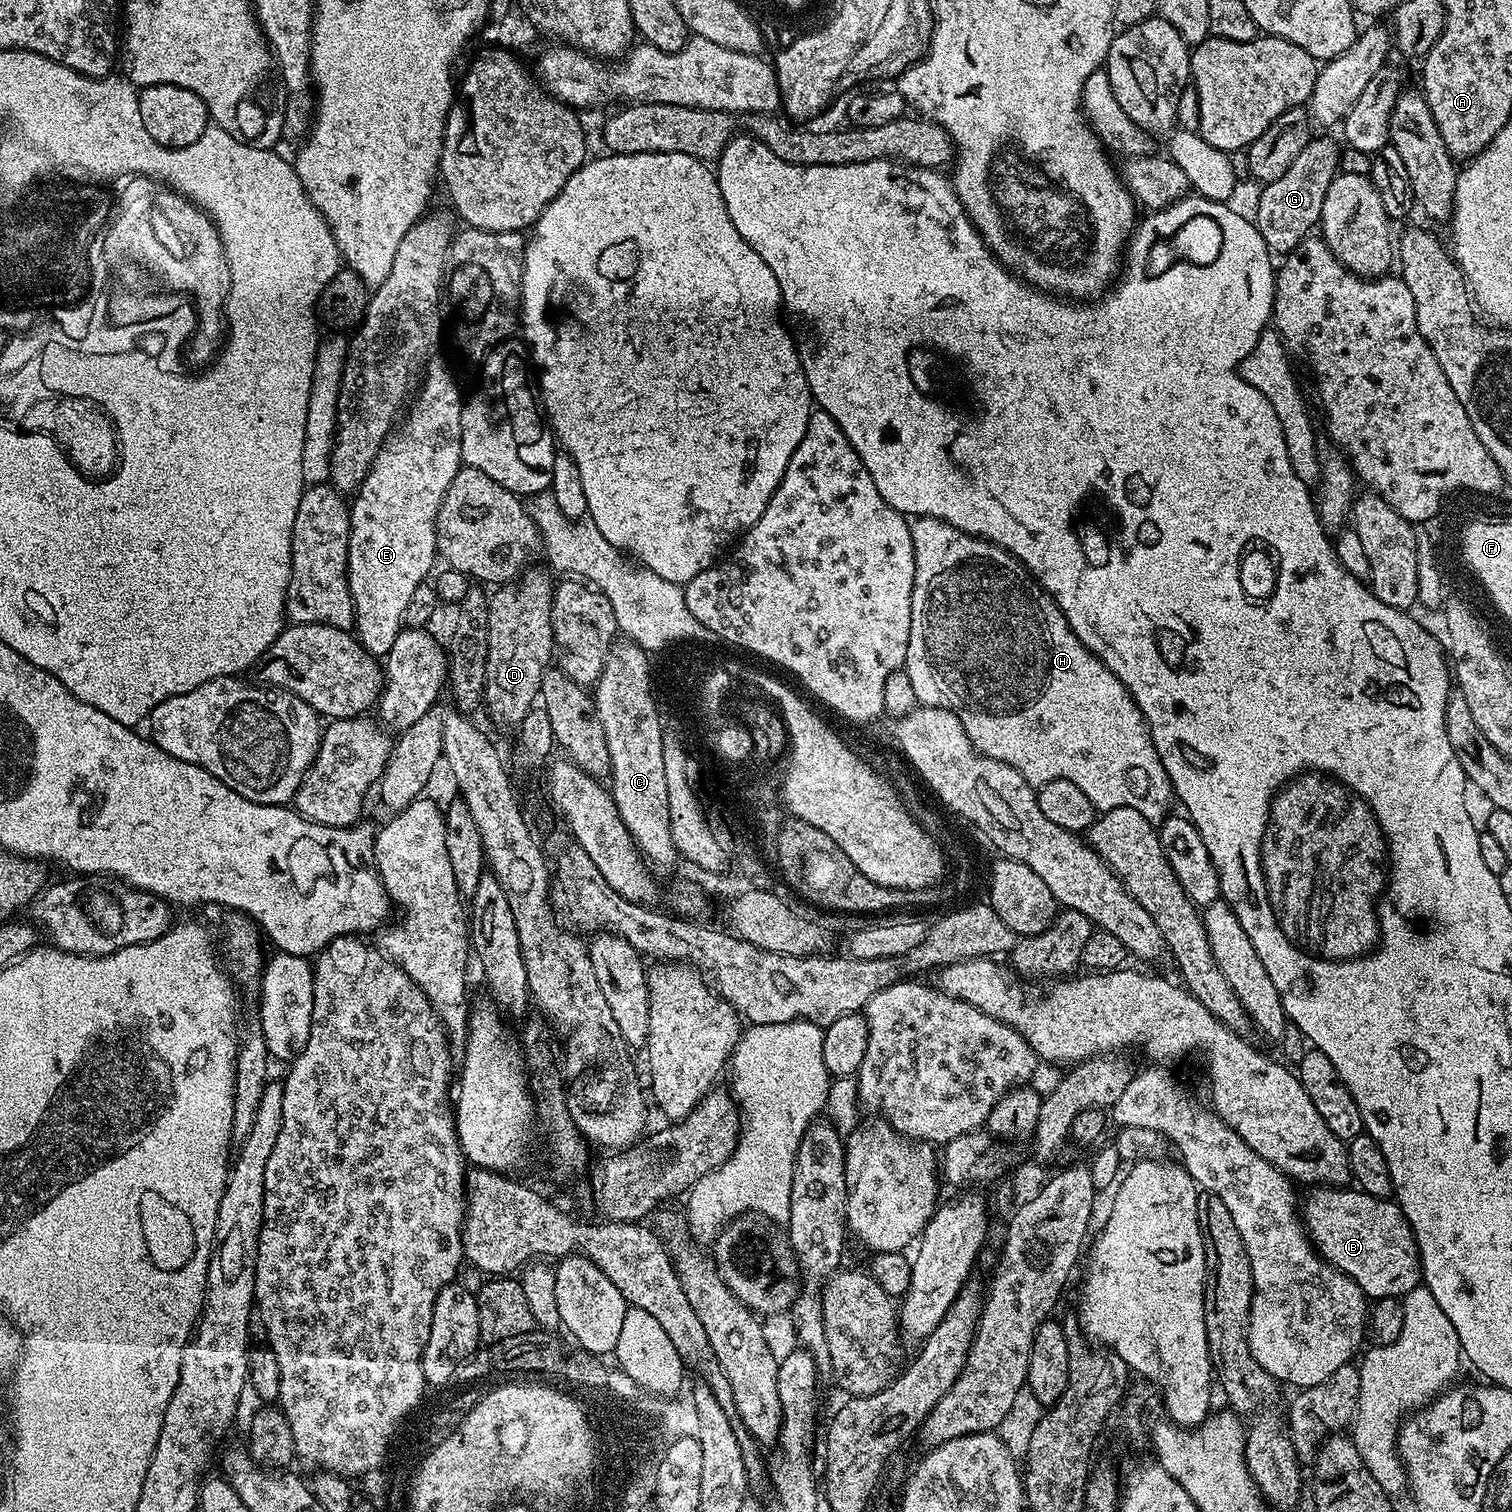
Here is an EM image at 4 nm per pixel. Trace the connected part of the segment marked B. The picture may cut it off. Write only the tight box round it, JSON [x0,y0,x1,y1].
[1304,1186,1421,1301]

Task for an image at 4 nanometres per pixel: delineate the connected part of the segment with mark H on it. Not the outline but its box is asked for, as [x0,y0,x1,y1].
[903,516,1174,821]

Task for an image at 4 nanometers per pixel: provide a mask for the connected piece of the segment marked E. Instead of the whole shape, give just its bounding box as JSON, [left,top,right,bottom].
[348,358,466,658]

